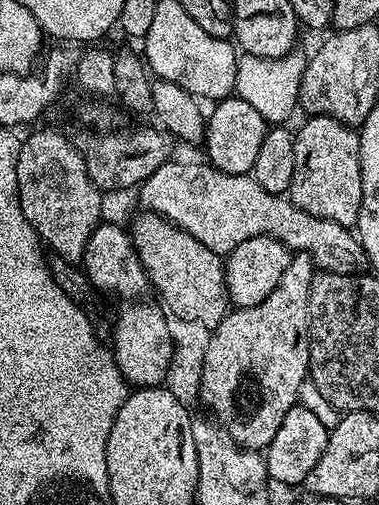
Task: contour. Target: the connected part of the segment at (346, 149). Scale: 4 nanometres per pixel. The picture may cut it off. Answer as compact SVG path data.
M310 115L302 128L297 128L294 136L296 149L296 169L292 169L292 185L288 197L304 213L320 217L324 221L336 221L340 225L353 228L358 222L362 182L360 181L360 141L358 131L351 124L341 123L327 115Z

